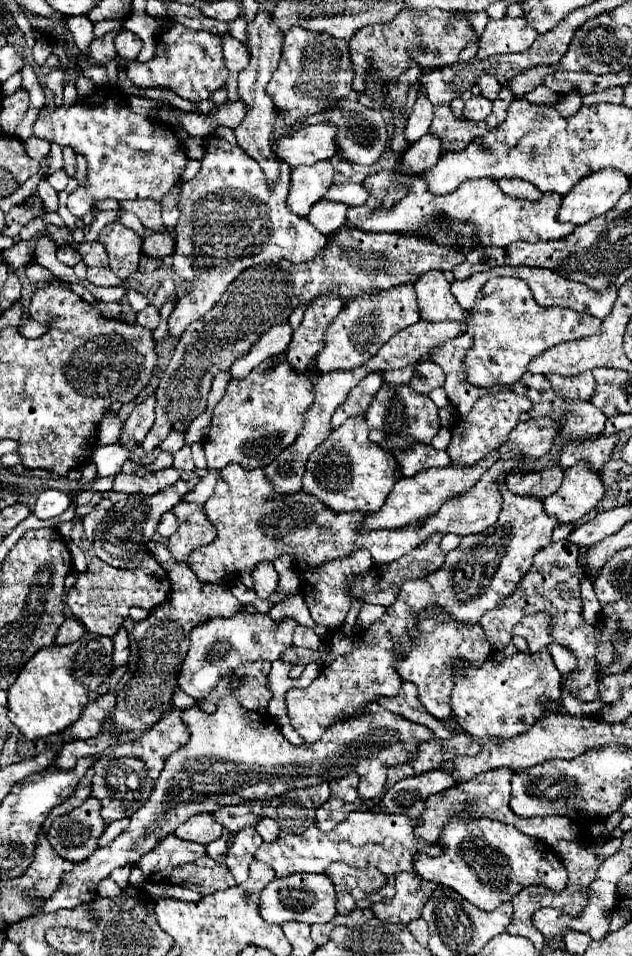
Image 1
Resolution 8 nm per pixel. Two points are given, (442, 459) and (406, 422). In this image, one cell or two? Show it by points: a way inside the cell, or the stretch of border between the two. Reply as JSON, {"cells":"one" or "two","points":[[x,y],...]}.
{"cells":"two","points":[[393,455],[395,454],[396,450],[409,450],[413,446],[413,443],[421,442],[430,444]]}

